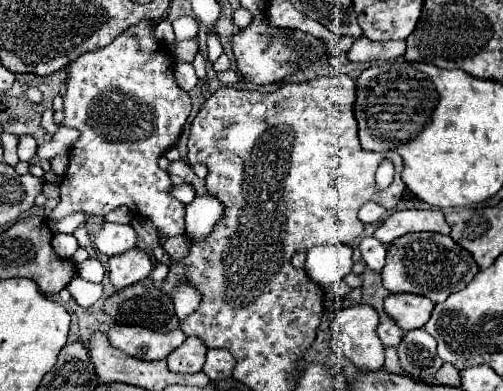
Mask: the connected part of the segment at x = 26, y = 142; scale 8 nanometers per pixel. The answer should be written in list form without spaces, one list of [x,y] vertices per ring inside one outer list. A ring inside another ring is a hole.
[[[21,135],[19,143],[17,143],[17,155],[21,161],[31,161],[31,157],[35,155],[37,149],[37,141],[31,135]]]

